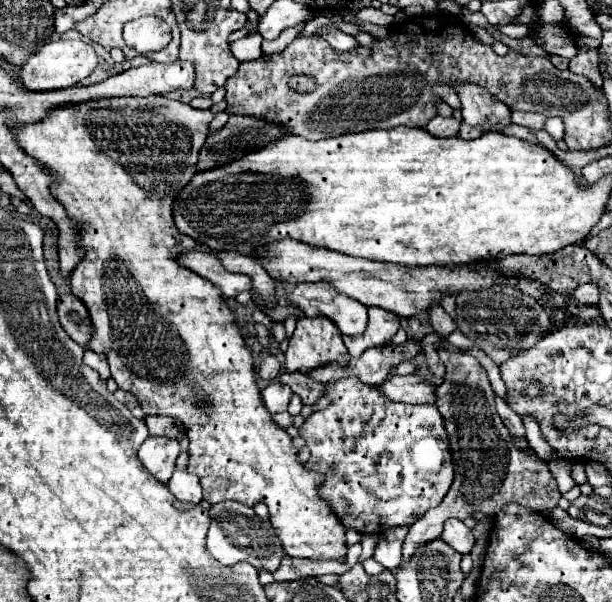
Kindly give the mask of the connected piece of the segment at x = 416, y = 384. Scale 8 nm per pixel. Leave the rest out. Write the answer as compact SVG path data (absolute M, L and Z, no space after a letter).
M389 376L379 390L393 402L435 404L437 386L419 376Z

